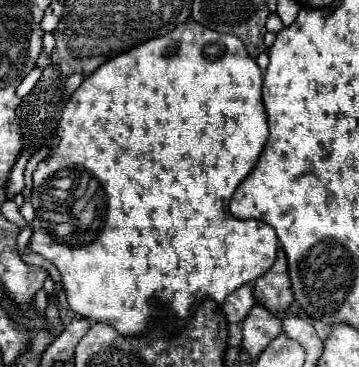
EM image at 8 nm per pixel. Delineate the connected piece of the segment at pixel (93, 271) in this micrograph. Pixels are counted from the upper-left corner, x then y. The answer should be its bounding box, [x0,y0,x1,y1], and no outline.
[31,20,277,336]

